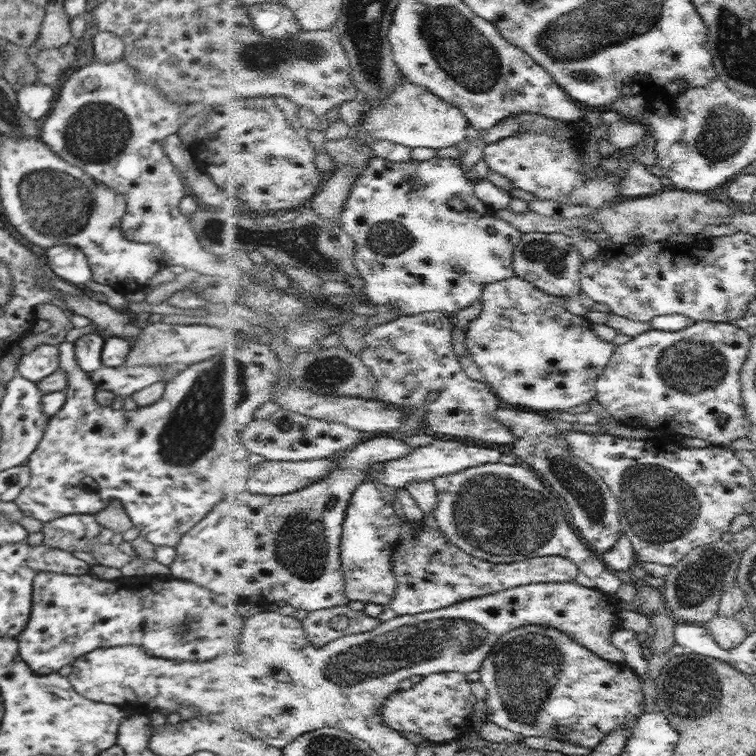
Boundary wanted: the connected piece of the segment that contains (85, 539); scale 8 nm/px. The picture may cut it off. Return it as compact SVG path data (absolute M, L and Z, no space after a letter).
M72 514L44 523L41 534L44 545L73 552L96 543L100 529L102 526L94 520L94 515Z

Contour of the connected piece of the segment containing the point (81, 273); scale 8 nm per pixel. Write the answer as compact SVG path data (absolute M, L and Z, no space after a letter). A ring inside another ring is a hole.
M58 244L48 248L45 254L48 266L58 277L82 288L86 282L91 280L93 272L81 248Z

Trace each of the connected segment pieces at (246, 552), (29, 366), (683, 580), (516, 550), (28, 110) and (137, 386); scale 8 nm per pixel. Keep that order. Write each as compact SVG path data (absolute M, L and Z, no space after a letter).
M387 436L365 438L355 448L341 456L337 469L325 479L286 495L260 495L245 490L244 495L223 499L222 518L220 503L201 519L175 546L176 558L169 567L171 576L187 580L208 589L210 595L229 602L239 602L247 609L275 608L275 602L285 600L293 607L309 612L350 604L347 593L347 576L343 566L344 523L352 497L360 485L367 482L367 472L375 462L390 462L413 453L415 448Z
M40 344L20 357L17 364L18 373L36 384L59 368L58 355L58 345Z
M722 541L697 547L688 553L666 577L665 601L670 614L682 622L709 622L718 613L724 591L737 580L740 558L740 553Z
M504 462L488 463L448 476L439 476L434 482L440 497L440 505L435 514L436 522L447 534L448 539L460 545L460 548L468 554L495 564L523 562L540 556L564 556L574 560L580 566L582 574L597 583L597 588L613 594L622 590L624 582L612 572L614 570L602 560L580 532L572 528L562 510L562 504L558 502L556 491L530 466L524 463L517 465Z
M43 83L25 84L18 87L16 91L20 110L28 118L38 120L38 118L42 118L42 116L46 116L50 112L52 102L54 102L54 90L52 87Z
M103 366L89 373L89 382L95 384L96 391L109 390L115 395L131 396L155 382L162 381L164 371L154 366Z

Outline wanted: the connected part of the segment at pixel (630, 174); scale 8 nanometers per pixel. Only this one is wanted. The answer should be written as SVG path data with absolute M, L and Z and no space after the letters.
M642 162L632 165L621 180L622 194L627 197L653 195L666 189L664 180Z

